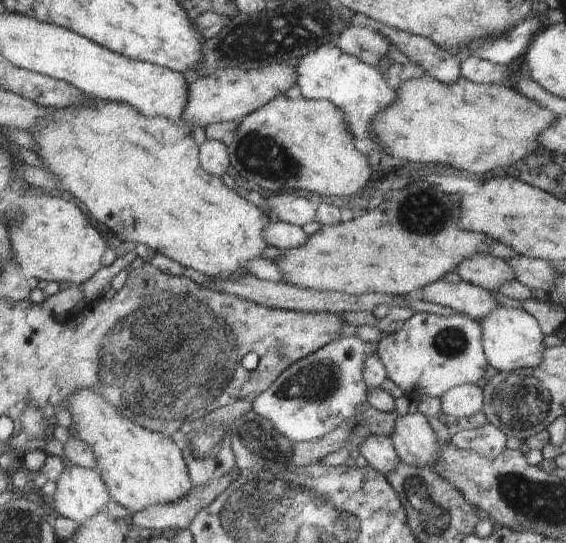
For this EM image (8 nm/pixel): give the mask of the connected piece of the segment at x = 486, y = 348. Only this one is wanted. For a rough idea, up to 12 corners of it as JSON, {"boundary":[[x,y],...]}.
{"boundary":[[497,305],[481,320],[489,366],[537,366],[543,334],[527,311]]}

